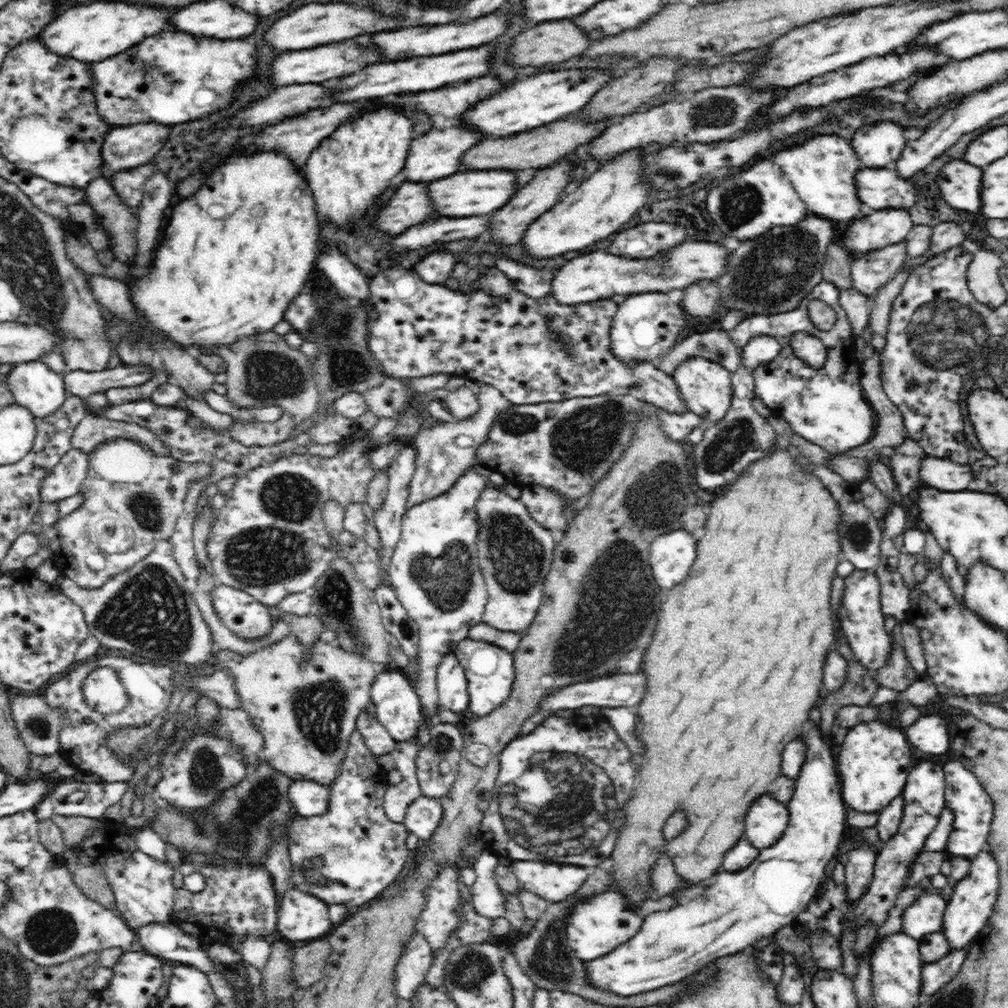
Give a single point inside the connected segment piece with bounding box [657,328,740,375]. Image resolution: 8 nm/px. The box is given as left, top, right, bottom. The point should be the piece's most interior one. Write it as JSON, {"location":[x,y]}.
{"location":[715,345]}

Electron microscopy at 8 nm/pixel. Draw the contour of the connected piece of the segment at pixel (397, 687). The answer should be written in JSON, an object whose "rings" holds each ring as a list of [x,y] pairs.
{"rings":[[[379,669],[370,690],[371,702],[375,704],[375,714],[380,726],[384,726],[390,737],[398,743],[411,743],[417,737],[422,714],[419,696],[414,690],[411,678],[402,671]]]}

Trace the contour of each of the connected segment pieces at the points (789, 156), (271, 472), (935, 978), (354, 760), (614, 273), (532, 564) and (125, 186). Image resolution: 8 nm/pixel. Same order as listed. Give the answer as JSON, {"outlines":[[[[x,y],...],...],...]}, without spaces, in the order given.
{"outlines":[[[[814,136],[806,140],[802,148],[794,148],[790,152],[782,150],[782,154],[778,154],[774,160],[790,179],[802,202],[807,204],[807,211],[811,215],[838,222],[860,219],[865,215],[865,207],[857,197],[856,181],[856,174],[864,165],[854,152],[850,140],[840,136]]],[[[358,434],[358,436],[352,435],[350,444],[346,444],[346,448],[344,448],[346,452],[341,455],[335,455],[332,458],[313,456],[308,452],[302,455],[283,456],[272,463],[262,464],[259,467],[246,471],[240,476],[234,483],[234,487],[231,491],[227,493],[224,506],[216,510],[216,518],[211,525],[206,541],[208,559],[210,560],[214,577],[216,577],[216,585],[226,585],[246,592],[254,599],[259,600],[262,604],[272,606],[275,610],[279,602],[282,599],[286,599],[286,596],[293,595],[296,592],[309,592],[309,590],[314,587],[314,584],[317,584],[317,581],[325,575],[329,565],[333,563],[333,560],[336,559],[338,555],[344,555],[346,559],[348,559],[348,550],[352,550],[352,548],[350,548],[350,546],[352,546],[352,544],[350,544],[350,540],[352,540],[352,538],[350,538],[350,532],[344,530],[338,537],[331,537],[329,532],[325,529],[324,517],[321,515],[321,511],[324,510],[324,502],[326,502],[330,496],[335,498],[343,507],[347,507],[350,502],[366,502],[366,488],[368,488],[368,482],[370,482],[372,476],[374,476],[374,470],[368,468],[368,458],[366,458],[372,446],[370,446],[370,442],[362,442],[362,444],[360,444],[358,440],[368,440],[368,436],[362,436],[362,434]]],[[[968,948],[944,955],[933,963],[925,963],[920,972],[920,996],[932,995],[960,975],[960,966],[966,960]]],[[[356,728],[349,738],[349,748],[346,750],[340,774],[334,779],[330,791],[328,810],[316,818],[304,818],[294,814],[293,823],[289,827],[289,857],[293,864],[293,874],[290,876],[293,888],[311,893],[325,901],[328,907],[344,905],[346,909],[362,907],[388,886],[394,883],[409,862],[411,851],[407,847],[408,830],[404,824],[396,824],[387,818],[383,802],[378,804],[378,786],[387,788],[387,774],[378,774],[376,755],[366,747],[363,736]]],[[[690,240],[677,244],[667,254],[650,259],[626,259],[610,252],[592,252],[572,258],[552,279],[551,294],[560,304],[584,304],[594,300],[610,299],[618,295],[642,292],[682,290],[696,280],[711,280],[726,272],[728,248],[706,240]]],[[[484,487],[474,504],[478,519],[477,559],[485,579],[489,594],[485,612],[480,624],[486,624],[504,632],[525,632],[538,616],[543,601],[543,589],[547,574],[554,560],[554,549],[557,544],[550,529],[542,527],[530,516],[525,504],[519,499],[510,497],[504,491],[492,487]]],[[[146,164],[142,168],[134,168],[134,172],[122,172],[122,176],[112,178],[112,186],[122,201],[136,210],[144,195],[144,182],[154,174],[154,166]]]]}

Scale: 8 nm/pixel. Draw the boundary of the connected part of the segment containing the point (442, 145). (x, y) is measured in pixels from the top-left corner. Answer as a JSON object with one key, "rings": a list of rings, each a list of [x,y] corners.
{"rings":[[[452,126],[452,128],[444,128],[444,130],[430,130],[428,134],[424,134],[422,138],[416,138],[410,144],[410,151],[407,152],[404,172],[408,176],[410,182],[430,182],[430,180],[438,180],[444,176],[450,176],[458,170],[458,160],[462,155],[472,148],[472,144],[480,144],[486,138],[479,132],[470,132],[470,128],[462,128],[462,126]]]}

